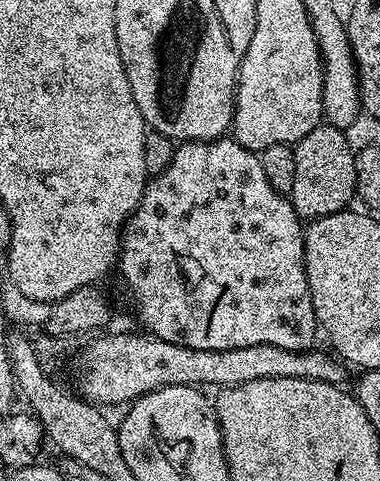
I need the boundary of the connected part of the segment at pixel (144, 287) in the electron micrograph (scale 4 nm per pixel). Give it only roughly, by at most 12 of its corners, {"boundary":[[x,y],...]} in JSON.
{"boundary":[[227,135],[121,230],[142,328],[316,344],[304,222]]}

